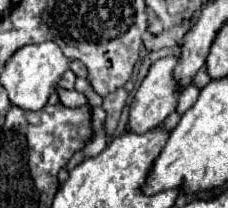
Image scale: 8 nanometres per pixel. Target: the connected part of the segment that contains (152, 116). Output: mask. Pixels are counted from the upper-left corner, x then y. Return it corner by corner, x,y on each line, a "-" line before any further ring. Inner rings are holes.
177,55
159,59
157,63
153,63
147,77
139,85
129,109
131,133
147,133
175,111
179,99
179,87
171,77
175,61

